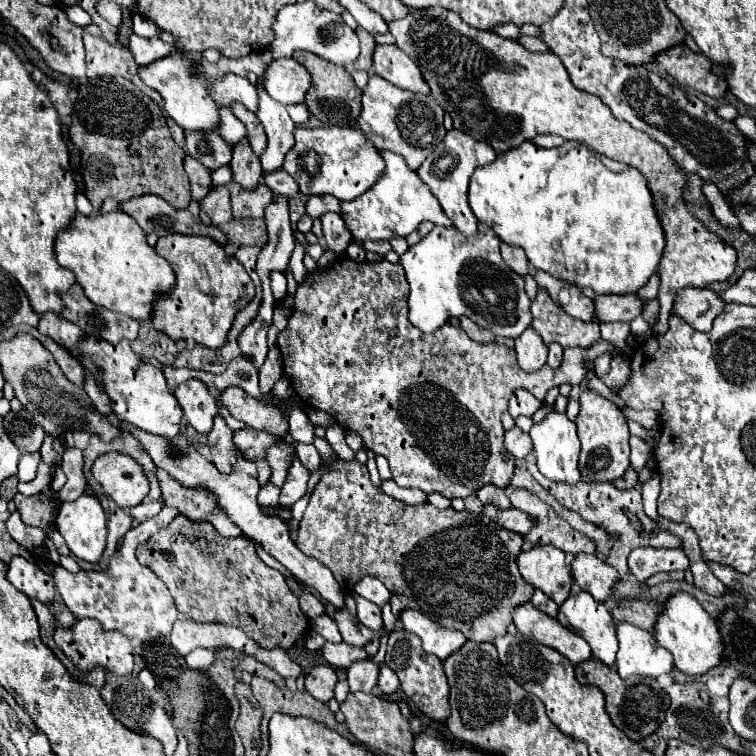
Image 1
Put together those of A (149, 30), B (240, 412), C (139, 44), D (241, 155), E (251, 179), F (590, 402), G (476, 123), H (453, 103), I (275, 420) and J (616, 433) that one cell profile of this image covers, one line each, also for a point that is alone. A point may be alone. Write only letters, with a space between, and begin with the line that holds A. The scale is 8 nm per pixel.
A
B I
C
D E
F J
G H

